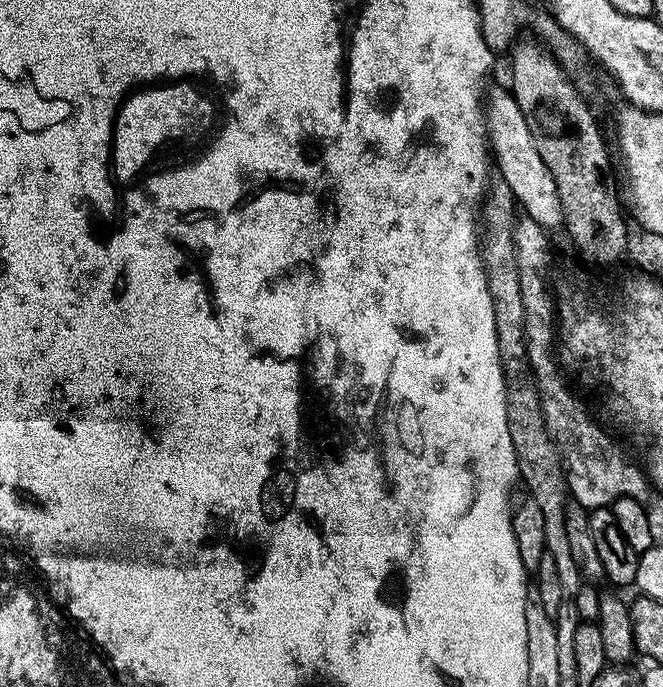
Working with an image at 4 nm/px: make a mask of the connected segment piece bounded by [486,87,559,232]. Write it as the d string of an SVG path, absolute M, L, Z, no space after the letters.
M504 87L489 91L486 100L486 132L495 161L497 158L500 166L501 181L510 186L513 199L519 205L522 204L529 218L538 222L545 232L552 232L559 212L557 180L541 156L535 129L532 130L530 124L531 119L509 89Z

